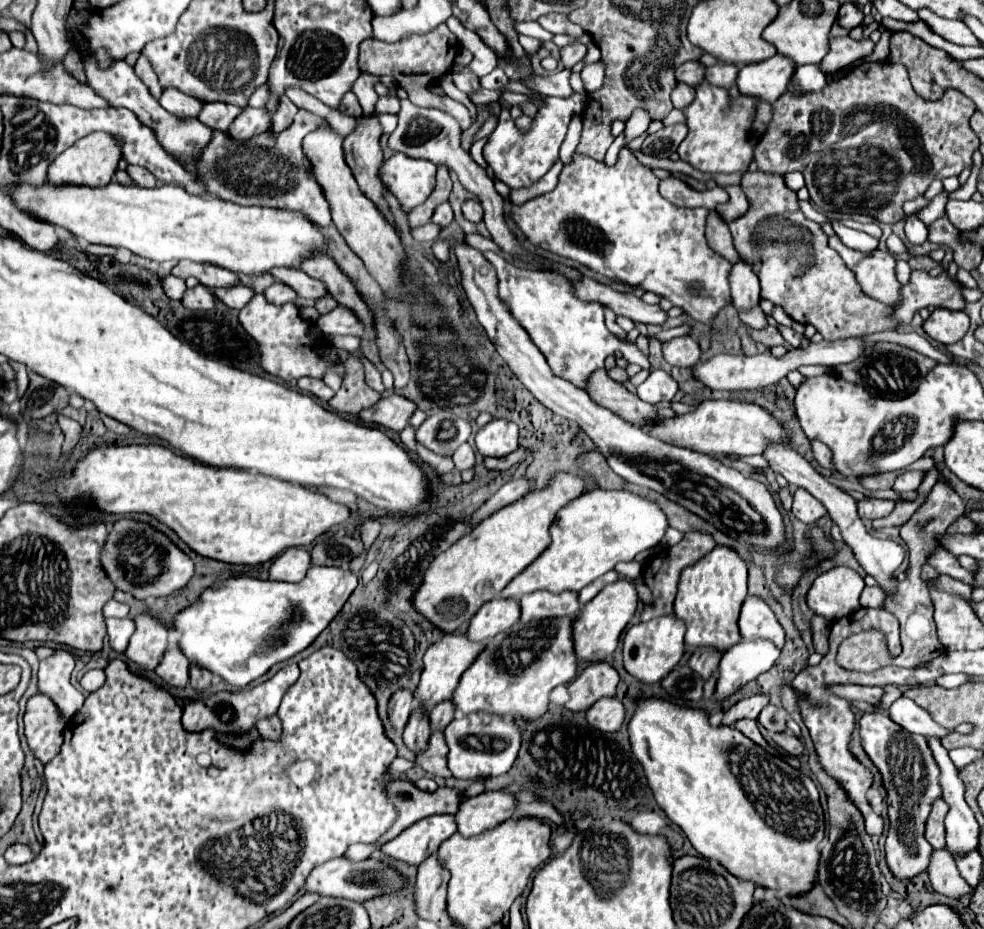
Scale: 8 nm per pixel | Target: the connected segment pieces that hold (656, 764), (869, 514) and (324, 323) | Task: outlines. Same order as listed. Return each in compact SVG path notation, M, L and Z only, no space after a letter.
M656 698L638 702L638 708L628 724L628 732L630 732L632 752L646 772L648 784L654 792L658 806L666 812L666 816L674 824L678 824L682 828L682 832L686 834L690 844L696 848L696 852L702 852L700 856L718 860L732 876L736 876L740 880L750 880L758 886L764 886L770 890L780 890L780 892L784 892L784 896L800 896L800 894L806 894L812 890L812 886L816 882L816 874L818 874L818 864L820 864L818 842L824 838L824 812L822 812L822 806L818 800L818 788L810 776L802 774L800 770L794 770L790 764L786 764L778 756L772 756L766 750L760 750L756 744L752 744L752 740L748 740L744 734L736 732L734 728L728 728L728 726L712 728L708 722L708 716L704 712L692 710L692 708L682 708L682 706L676 706L676 704L670 704L664 700L656 700Z
M864 498L858 502L858 516L862 520L876 520L888 516L896 506L896 500L876 500L876 498Z
M336 306L332 312L322 314L316 324L328 336L338 336L338 334L354 334L360 338L364 336L364 328L360 328L360 322L356 320L356 316L352 316L352 312L348 312L348 308Z

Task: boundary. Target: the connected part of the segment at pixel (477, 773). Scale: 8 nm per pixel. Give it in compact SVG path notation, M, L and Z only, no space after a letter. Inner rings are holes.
M474 712L474 714L466 714L464 718L454 718L444 730L444 736L450 748L448 768L452 776L462 780L506 774L512 768L522 742L522 730L514 720L506 720L502 716L488 712ZM478 714L486 714L486 718Z

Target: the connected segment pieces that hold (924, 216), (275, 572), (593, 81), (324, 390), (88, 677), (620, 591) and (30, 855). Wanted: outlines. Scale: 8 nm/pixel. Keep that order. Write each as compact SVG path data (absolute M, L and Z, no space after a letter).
M942 192L940 196L936 196L924 210L916 212L916 218L922 220L926 226L930 226L936 218L940 218L944 214L944 206L948 202L948 192Z
M288 548L274 558L270 566L270 578L282 582L300 582L310 568L310 556L304 548Z
M598 60L594 64L584 64L580 76L582 76L586 92L596 92L604 82L604 62Z
M300 378L300 380L298 380L298 386L300 386L300 390L310 392L310 394L314 394L316 398L320 398L320 400L324 400L324 402L328 402L328 400L334 396L334 392L332 392L332 390L330 390L322 380Z
M90 670L90 672L86 672L84 678L80 680L80 686L90 694L90 692L98 690L100 686L104 686L104 682L106 682L104 670Z
M616 580L614 584L608 584L604 590L600 590L600 594L592 602L582 606L580 616L574 622L576 656L586 662L600 662L606 656L610 656L616 650L618 638L626 628L626 624L630 622L630 618L634 616L636 608L638 608L638 592L632 582Z
M12 844L12 846L6 850L4 858L6 858L6 862L8 862L8 864L24 864L24 862L34 860L34 852L32 852L28 846Z

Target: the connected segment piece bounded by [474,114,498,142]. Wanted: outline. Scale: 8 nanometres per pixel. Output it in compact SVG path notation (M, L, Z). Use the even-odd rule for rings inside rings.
M490 114L488 116L488 120L480 126L480 130L474 134L474 142L478 142L478 140L482 140L482 138L488 138L494 130L496 130L496 124L498 124L498 118L496 118L496 114Z

